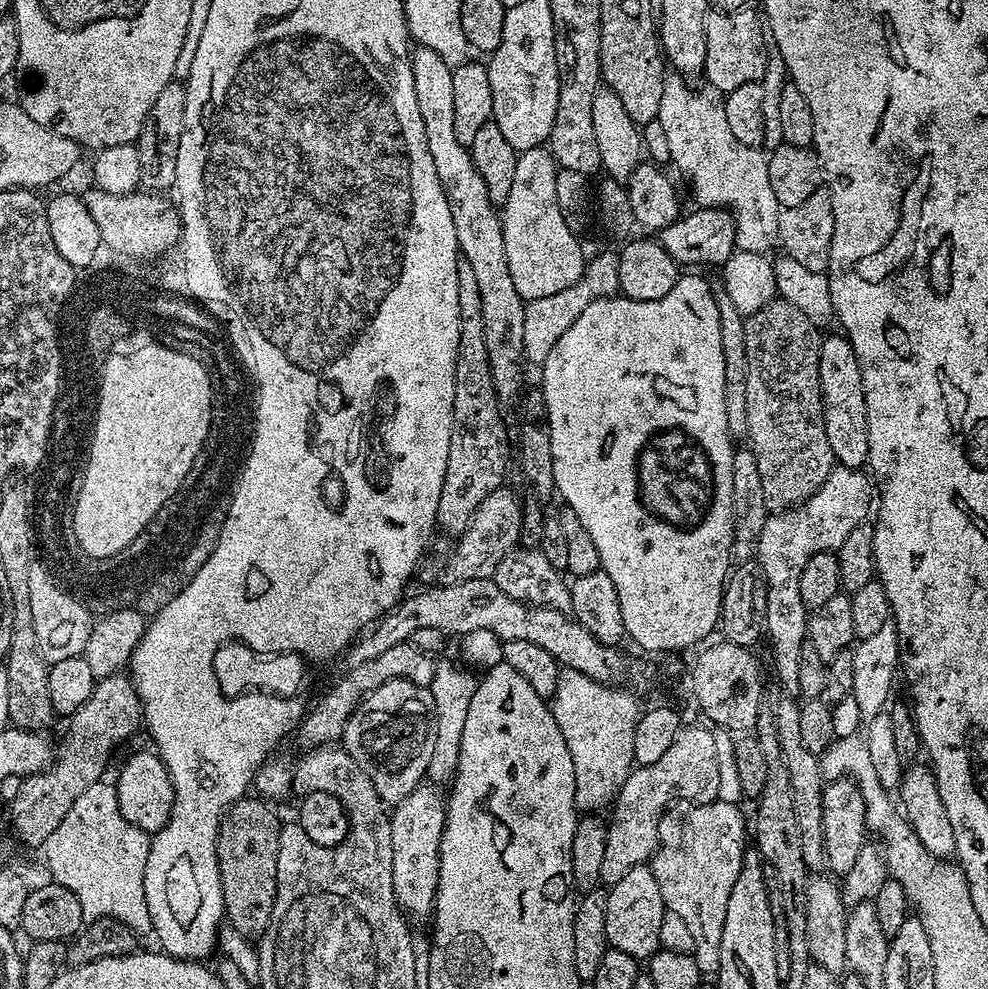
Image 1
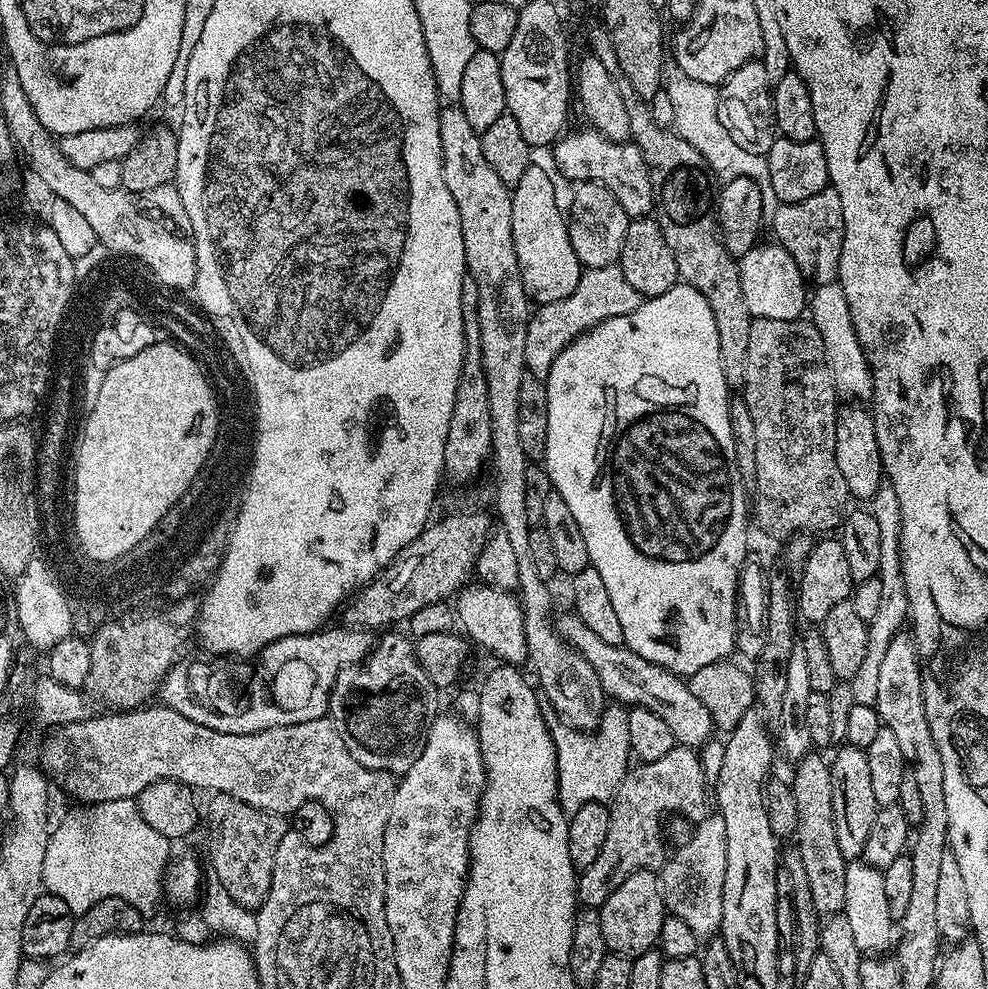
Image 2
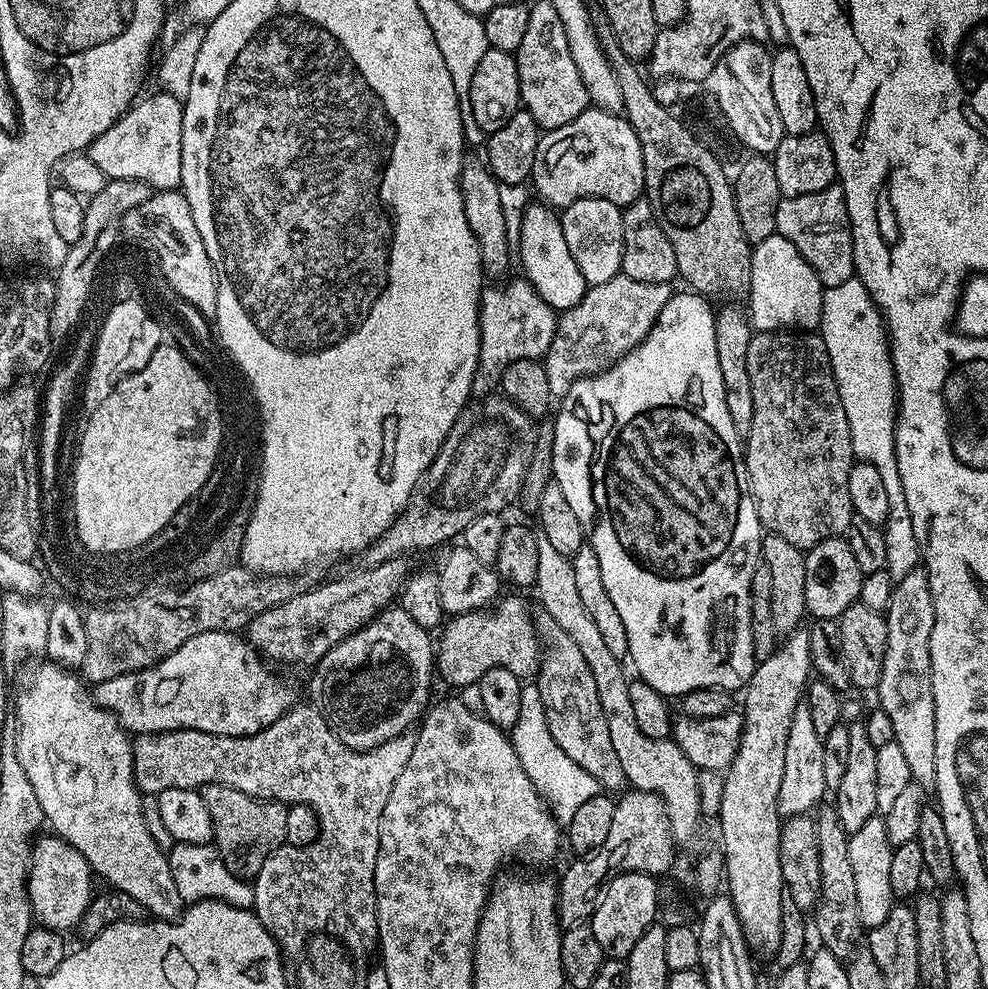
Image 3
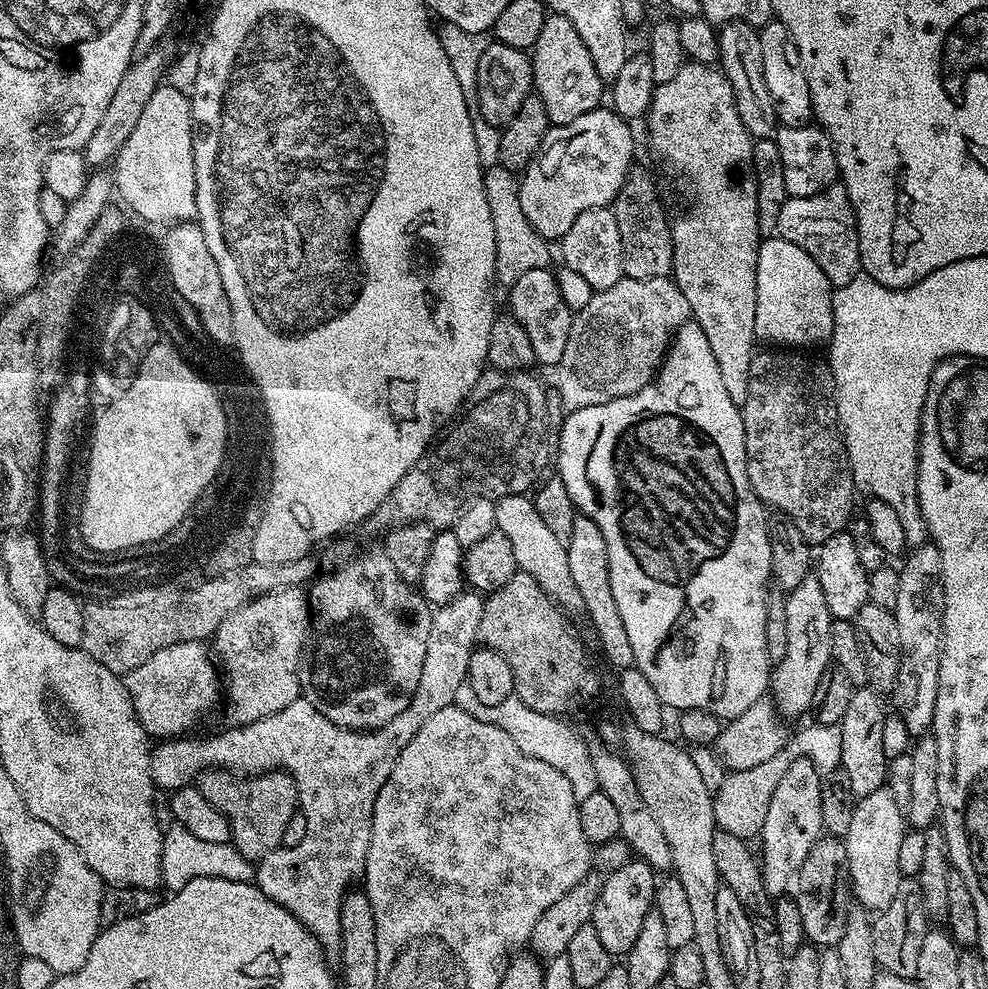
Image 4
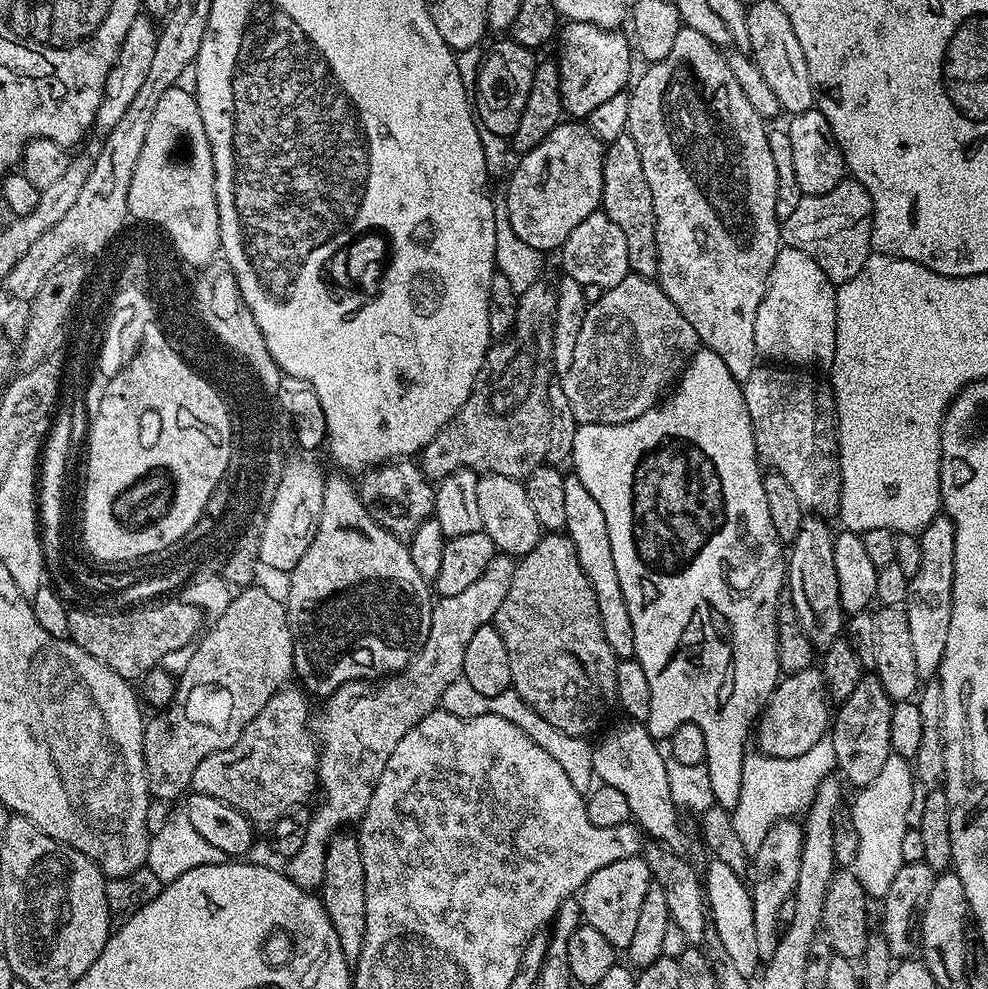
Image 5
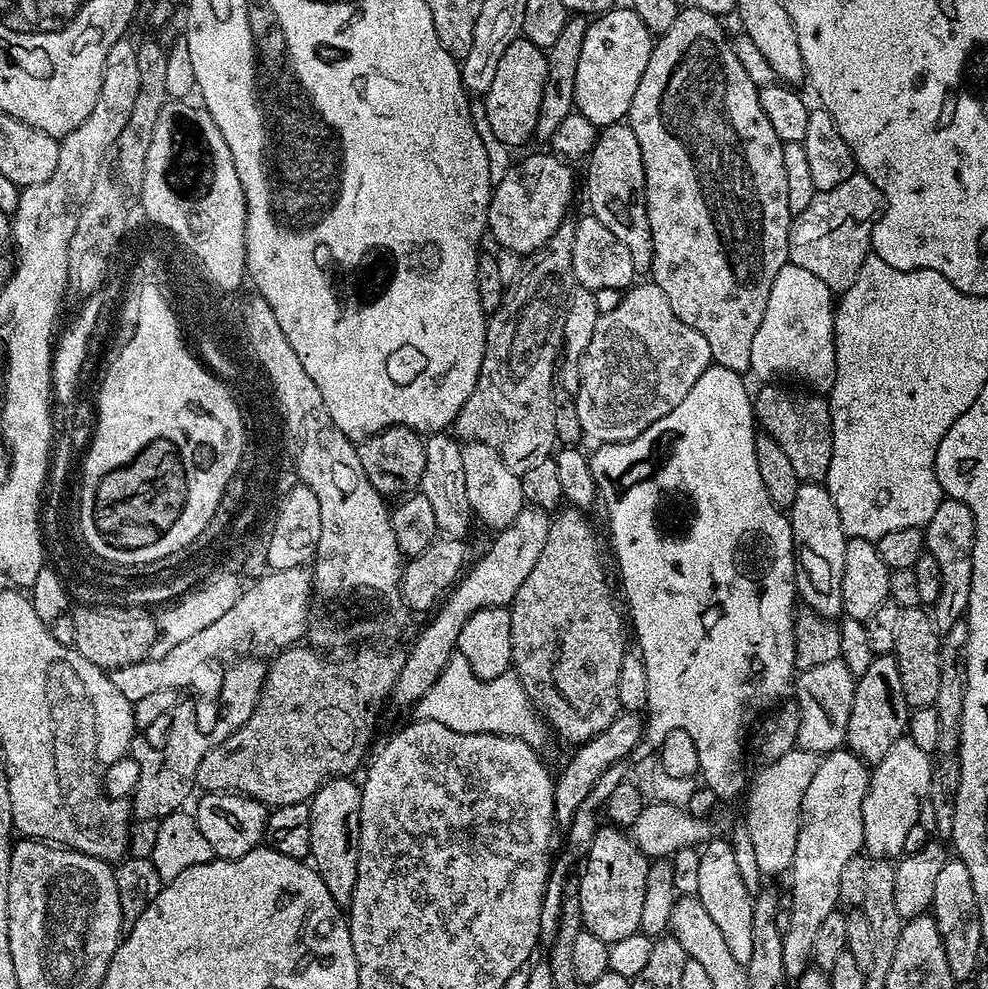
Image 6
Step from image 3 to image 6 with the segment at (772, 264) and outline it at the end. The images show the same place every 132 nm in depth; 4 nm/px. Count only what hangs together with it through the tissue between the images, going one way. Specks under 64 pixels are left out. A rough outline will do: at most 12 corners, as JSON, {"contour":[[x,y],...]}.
{"contour":[[784,264],[750,346],[751,375],[831,385],[834,294]]}

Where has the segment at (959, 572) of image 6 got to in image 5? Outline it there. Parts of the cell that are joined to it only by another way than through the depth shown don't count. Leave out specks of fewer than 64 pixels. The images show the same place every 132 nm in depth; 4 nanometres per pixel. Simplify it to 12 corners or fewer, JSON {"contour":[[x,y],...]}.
{"contour":[[956,524],[919,533],[922,566],[902,605],[921,681],[950,634]]}

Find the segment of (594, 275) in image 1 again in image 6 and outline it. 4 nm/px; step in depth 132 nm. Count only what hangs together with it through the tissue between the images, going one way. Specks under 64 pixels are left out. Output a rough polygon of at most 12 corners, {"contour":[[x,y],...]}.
{"contour":[[654,282],[601,312],[576,420],[632,440],[713,363]]}

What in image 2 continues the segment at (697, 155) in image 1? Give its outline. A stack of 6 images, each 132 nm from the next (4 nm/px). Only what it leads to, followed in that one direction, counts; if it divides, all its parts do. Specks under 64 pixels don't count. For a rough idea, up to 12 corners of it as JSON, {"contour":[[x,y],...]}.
{"contour":[[672,66],[662,90],[672,128],[717,181],[750,178],[776,212],[767,156],[750,154],[718,119],[717,85]]}

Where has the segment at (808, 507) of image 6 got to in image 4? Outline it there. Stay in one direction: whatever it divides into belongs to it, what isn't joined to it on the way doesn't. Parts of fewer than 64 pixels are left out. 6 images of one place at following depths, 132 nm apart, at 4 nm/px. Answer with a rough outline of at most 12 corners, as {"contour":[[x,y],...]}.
{"contour":[[822,582],[787,593],[785,656],[770,672],[781,717],[812,708],[832,664]]}

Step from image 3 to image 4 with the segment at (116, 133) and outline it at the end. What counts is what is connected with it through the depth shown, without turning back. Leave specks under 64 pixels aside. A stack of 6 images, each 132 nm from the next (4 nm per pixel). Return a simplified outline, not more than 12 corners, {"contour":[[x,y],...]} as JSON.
{"contour":[[164,82],[114,161],[144,220],[197,219],[192,101]]}

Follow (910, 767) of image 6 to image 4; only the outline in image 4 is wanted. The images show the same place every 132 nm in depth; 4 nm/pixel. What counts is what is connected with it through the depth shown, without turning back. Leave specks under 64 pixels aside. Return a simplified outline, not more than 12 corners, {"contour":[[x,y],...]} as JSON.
{"contour":[[885,786],[843,837],[852,896],[872,914],[900,889],[906,816]]}

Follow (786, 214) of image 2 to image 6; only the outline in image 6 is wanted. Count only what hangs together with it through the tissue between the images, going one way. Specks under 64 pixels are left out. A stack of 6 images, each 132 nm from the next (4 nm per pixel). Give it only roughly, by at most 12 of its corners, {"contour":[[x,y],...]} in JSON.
{"contour":[[863,174],[817,192],[789,261],[833,294],[854,286],[881,208]]}

